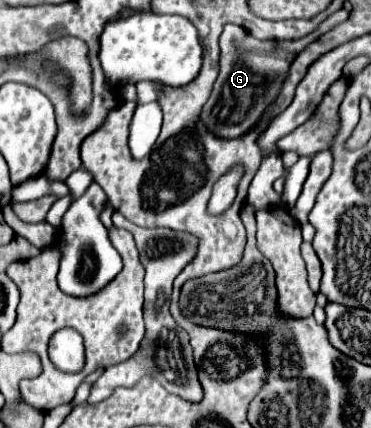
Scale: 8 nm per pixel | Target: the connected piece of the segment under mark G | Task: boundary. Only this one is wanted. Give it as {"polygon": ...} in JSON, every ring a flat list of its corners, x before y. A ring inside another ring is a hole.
{"polygon":[[227,23,221,31,219,47,219,75,201,109,201,121,215,137,233,139,247,133,273,103,273,97,277,97,291,63,291,41,261,41,251,37,243,27]]}

